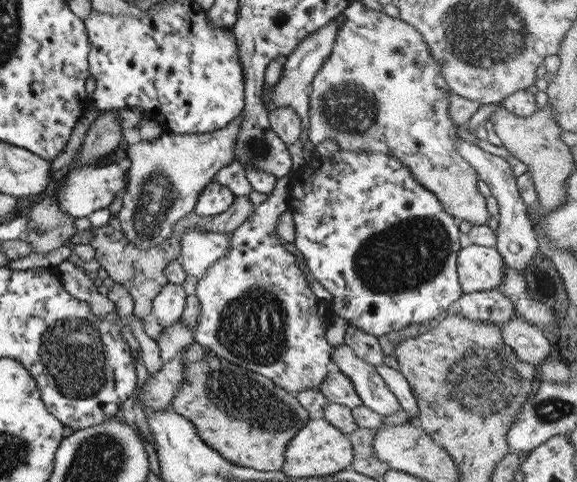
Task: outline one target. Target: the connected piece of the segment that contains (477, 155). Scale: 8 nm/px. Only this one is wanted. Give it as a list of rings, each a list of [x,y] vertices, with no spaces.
[[[455,137],[455,152],[467,160],[474,168],[477,179],[485,182],[490,195],[495,198],[498,206],[498,228],[496,230],[496,246],[494,249],[500,254],[504,265],[522,272],[529,259],[537,253],[538,242],[534,228],[525,214],[525,206],[515,184],[515,177],[511,174],[511,168],[505,158],[485,152],[477,145],[469,144],[460,137]]]

